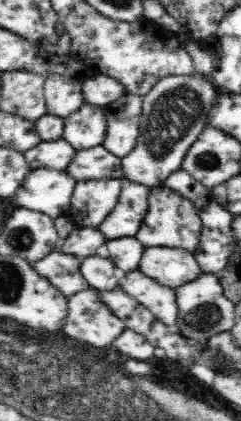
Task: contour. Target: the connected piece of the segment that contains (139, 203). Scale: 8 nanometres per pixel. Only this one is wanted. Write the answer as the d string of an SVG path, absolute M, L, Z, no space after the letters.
M122 179L122 190L115 209L98 227L105 239L135 237L145 221L149 209L149 195L152 188Z

